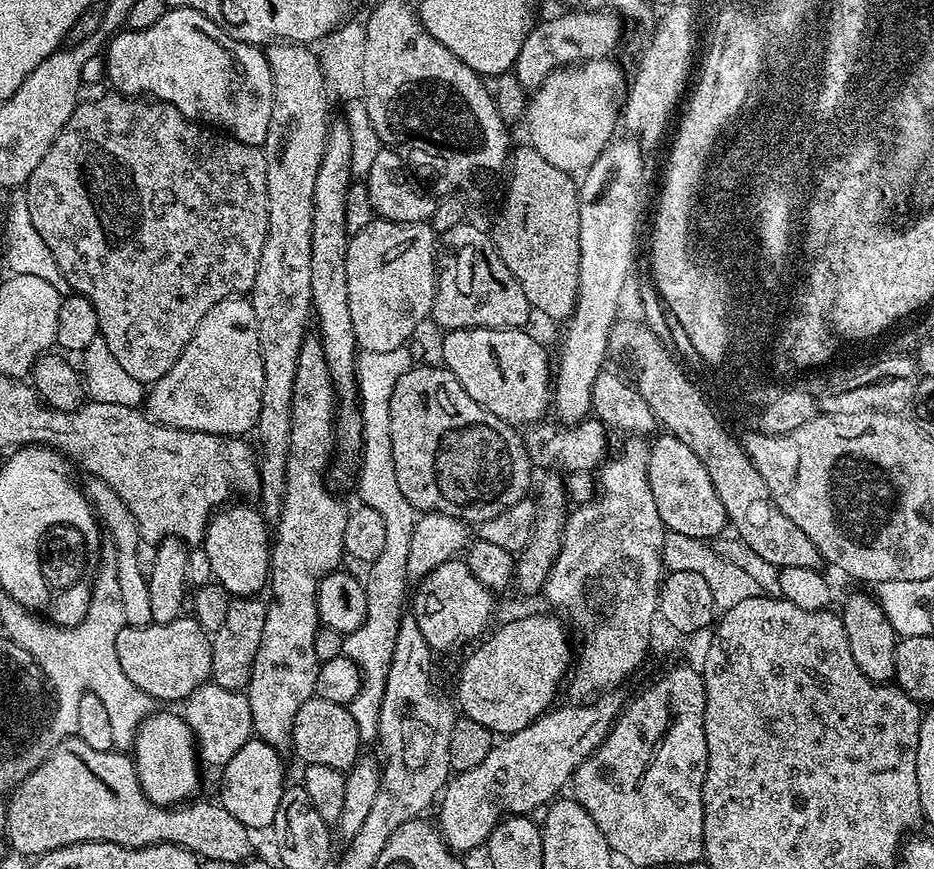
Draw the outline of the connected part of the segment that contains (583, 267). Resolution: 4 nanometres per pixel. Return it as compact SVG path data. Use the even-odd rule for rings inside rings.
M616 138L605 145L580 182L579 294L576 298L575 310L566 326L568 330L564 336L560 362L556 364L554 391L550 396L554 412L556 408L557 418L555 419L564 426L571 426L589 419L592 412L594 382L598 374L605 371L604 359L610 356L608 347L610 330L616 325L621 315L620 299L624 296L624 287L628 284L628 275L631 274L632 263L636 260L636 227L640 224L640 191L644 188L644 155L646 152L635 139L629 139Z

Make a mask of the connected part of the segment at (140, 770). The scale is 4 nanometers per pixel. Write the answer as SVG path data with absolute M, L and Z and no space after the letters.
M153 711L152 715L141 721L136 731L136 752L134 759L136 761L136 773L138 782L146 798L151 804L163 804L165 806L175 806L191 801L197 795L196 787L200 784L200 772L196 769L198 764L198 749L196 738L192 735L190 726L184 721L183 715L172 712Z

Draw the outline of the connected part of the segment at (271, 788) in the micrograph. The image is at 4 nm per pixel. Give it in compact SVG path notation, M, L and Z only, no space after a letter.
M253 738L246 742L246 746L242 746L242 750L238 750L238 754L234 754L234 758L230 758L230 762L224 764L219 773L218 802L223 808L230 810L230 814L234 814L234 818L238 818L244 828L271 829L274 814L278 814L278 802L282 802L286 781L284 768L276 756L279 755L269 744Z

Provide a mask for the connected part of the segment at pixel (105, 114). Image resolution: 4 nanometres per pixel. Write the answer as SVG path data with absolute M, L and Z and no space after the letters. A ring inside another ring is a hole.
M115 90L109 96L97 100L85 99L77 103L74 114L62 126L58 138L46 150L46 158L38 162L34 174L30 174L26 185L30 219L38 230L39 237L50 246L58 269L66 278L73 293L85 296L98 314L99 339L104 340L112 360L125 376L136 378L145 386L151 386L174 366L182 350L196 333L196 327L218 306L218 302L243 297L251 293L258 273L259 259L267 236L267 168L263 151L257 145L243 144L227 134L195 120L187 120L174 106L155 98L125 96Z

